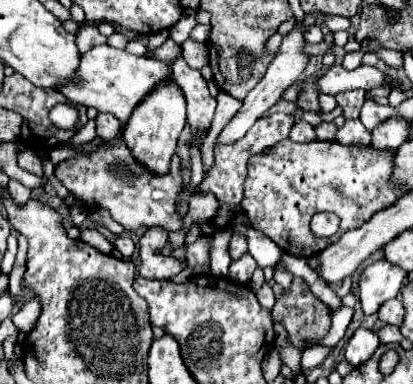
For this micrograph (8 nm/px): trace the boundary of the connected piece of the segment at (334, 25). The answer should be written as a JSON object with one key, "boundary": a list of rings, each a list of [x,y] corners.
{"boundary":[[[321,16],[321,22],[325,22],[329,26],[329,30],[337,32],[337,30],[349,30],[349,20],[347,18],[341,18],[341,16]]]}

